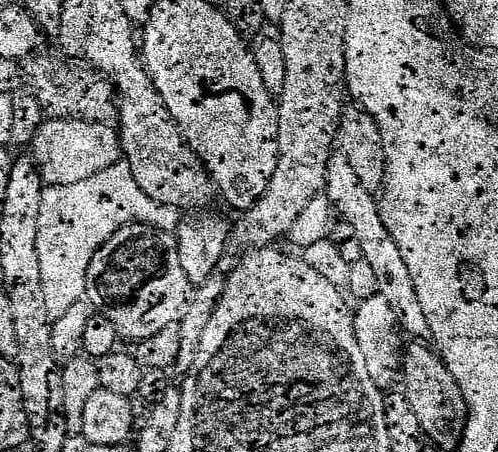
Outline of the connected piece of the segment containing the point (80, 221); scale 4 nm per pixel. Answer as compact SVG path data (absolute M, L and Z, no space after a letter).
M119 162L103 173L78 181L76 185L46 186L41 193L39 221L37 222L37 253L41 289L39 298L46 316L58 317L76 308L85 299L85 278L91 257L121 227L129 223L145 223L158 229L172 228L174 208L147 197L131 173L131 165Z

